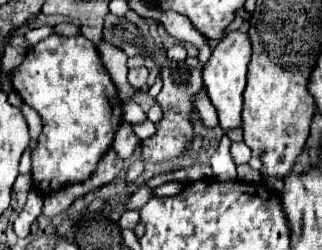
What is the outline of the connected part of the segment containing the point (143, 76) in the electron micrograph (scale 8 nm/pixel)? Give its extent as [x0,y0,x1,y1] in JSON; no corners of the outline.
[129,67,149,89]

